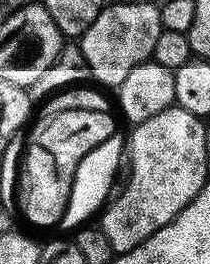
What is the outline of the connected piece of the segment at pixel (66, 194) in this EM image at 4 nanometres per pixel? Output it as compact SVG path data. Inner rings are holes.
M59 111L59 115L41 117L32 122L29 146L25 149L25 162L21 165L21 213L41 229L60 226L71 199L72 183L79 163L95 147L118 132L118 118L112 112Z

